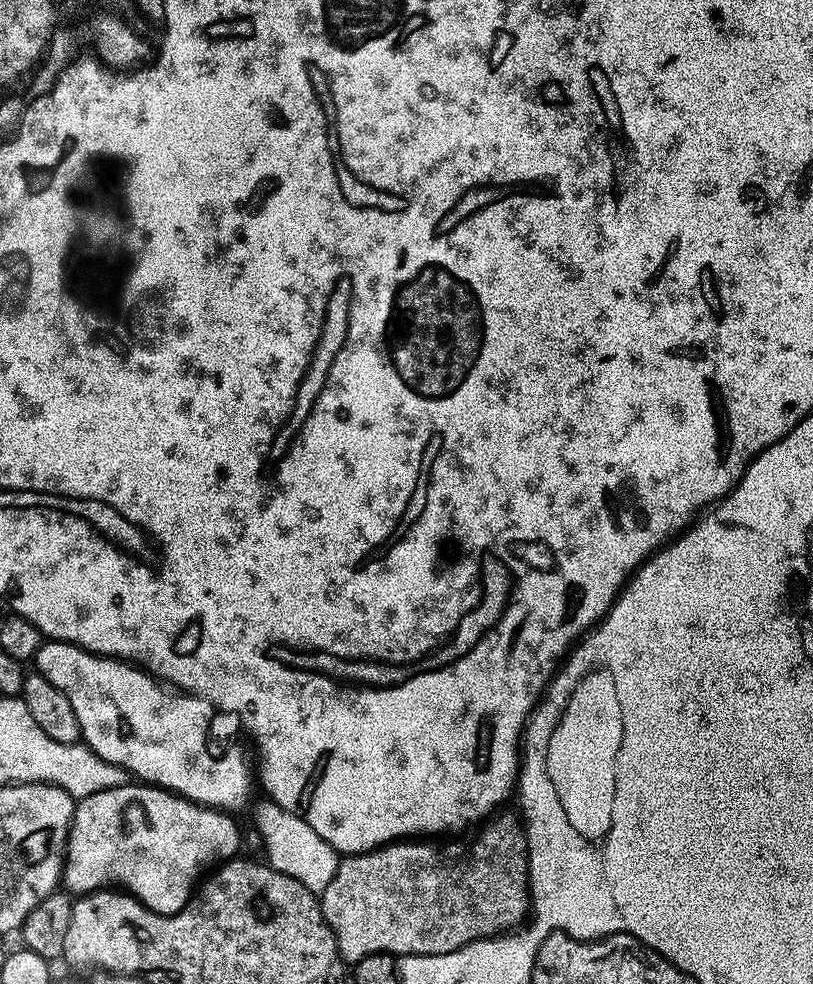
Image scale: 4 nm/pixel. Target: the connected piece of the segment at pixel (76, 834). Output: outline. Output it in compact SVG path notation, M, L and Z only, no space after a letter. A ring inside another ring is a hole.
M129 782L90 794L76 800L72 828L64 848L63 887L72 894L87 894L119 886L129 896L142 901L151 912L163 916L181 912L194 895L196 879L203 877L217 862L227 862L239 853L236 851L240 848L240 828L231 819L235 820L227 811L196 804L166 788L143 782Z

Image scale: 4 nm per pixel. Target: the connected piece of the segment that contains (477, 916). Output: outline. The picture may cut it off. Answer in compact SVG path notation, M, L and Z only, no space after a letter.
M497 811L488 817L471 833L472 840L464 840L461 844L440 844L436 838L405 838L383 848L375 848L372 852L357 852L348 854L341 859L337 866L337 872L324 892L318 896L320 909L338 942L341 960L355 966L359 960L366 958L366 954L378 954L390 952L397 958L403 956L433 956L434 954L450 954L467 944L473 944L476 940L487 940L488 937L507 933L515 930L525 923L530 916L530 893L528 890L528 839L524 836L524 826L521 817L515 811Z

